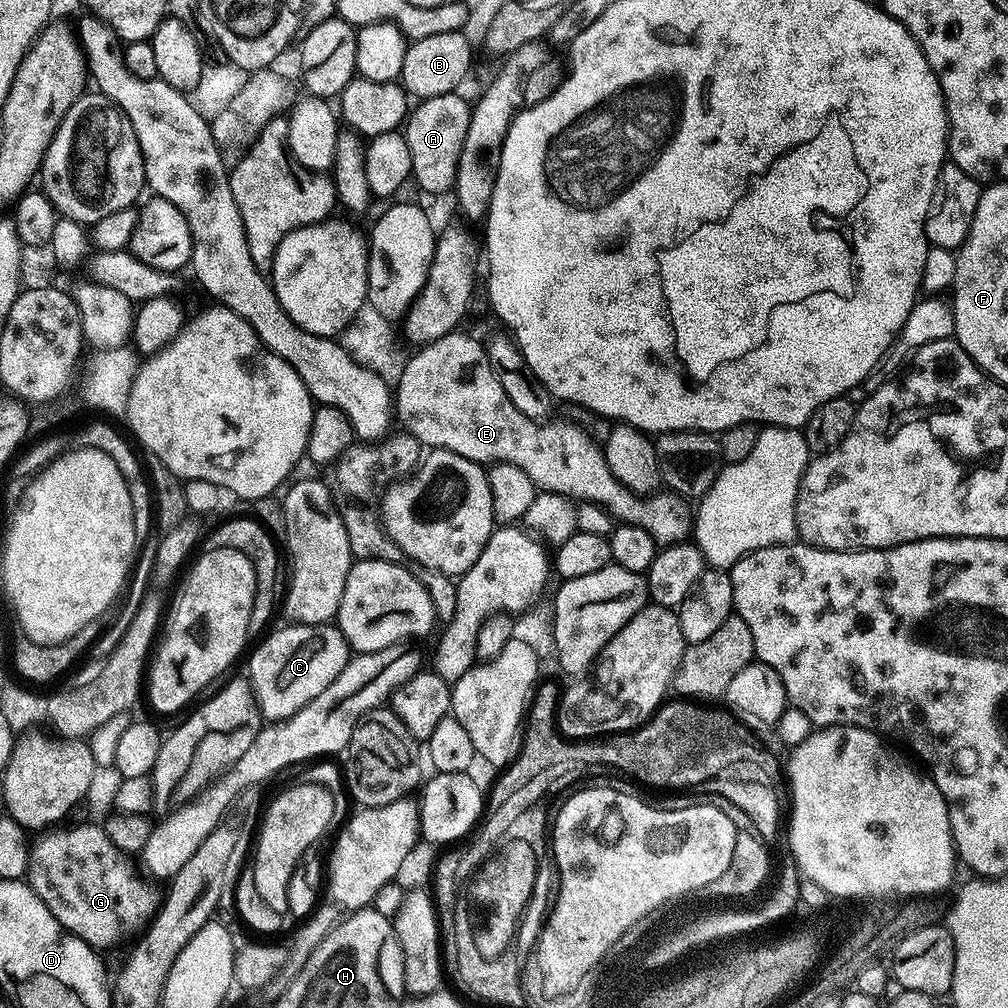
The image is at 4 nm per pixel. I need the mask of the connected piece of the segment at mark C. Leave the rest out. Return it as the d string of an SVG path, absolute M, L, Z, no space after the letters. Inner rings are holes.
M286 624L283 625L284 628L280 628L274 631L270 636L265 635L258 643L258 648L253 652L249 662L248 662L248 681L252 685L252 692L255 694L256 704L260 708L261 715L268 719L269 721L275 722L278 720L285 720L293 716L302 706L308 705L311 701L314 700L319 694L322 694L323 690L326 690L330 683L334 682L334 678L338 676L348 664L348 661L351 659L352 652L348 646L348 640L344 635L341 634L339 628L334 624Z

